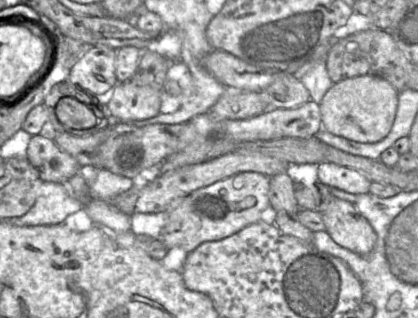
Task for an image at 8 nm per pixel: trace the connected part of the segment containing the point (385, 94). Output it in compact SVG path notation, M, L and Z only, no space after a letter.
M363 75L334 83L319 104L322 128L356 142L379 142L390 133L393 126L398 93L391 83L377 76Z

